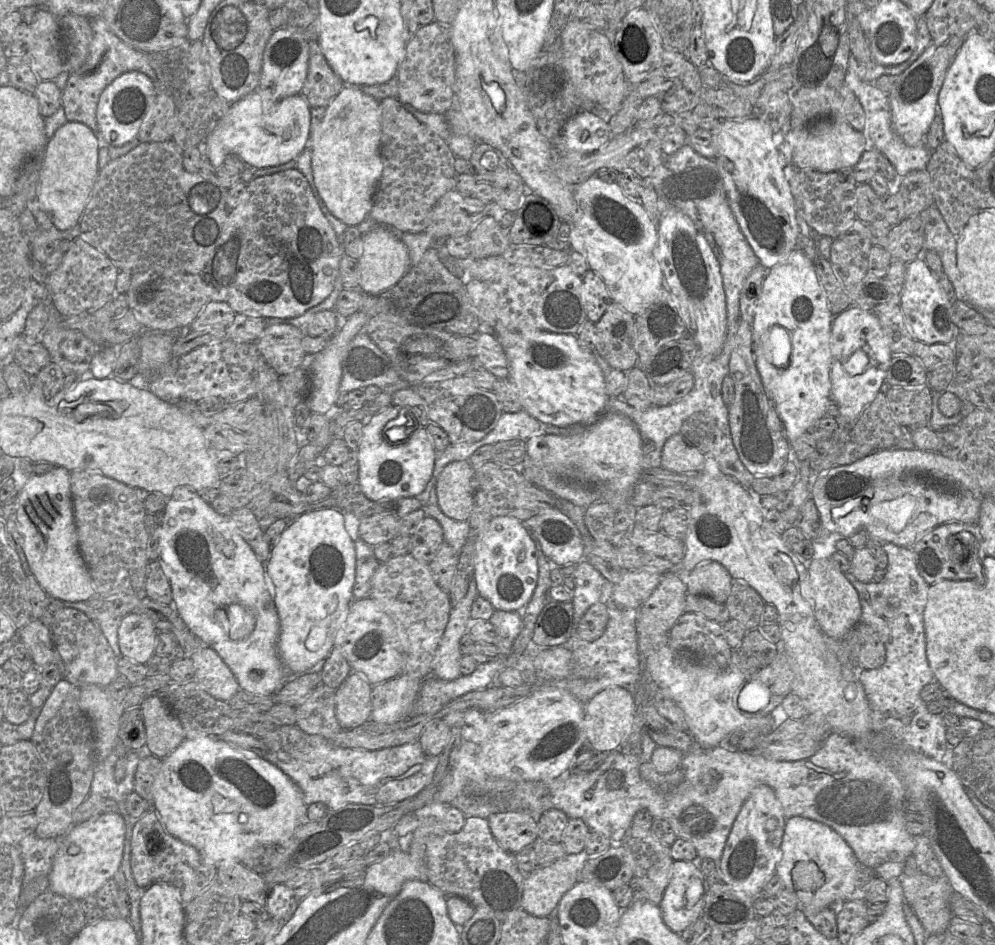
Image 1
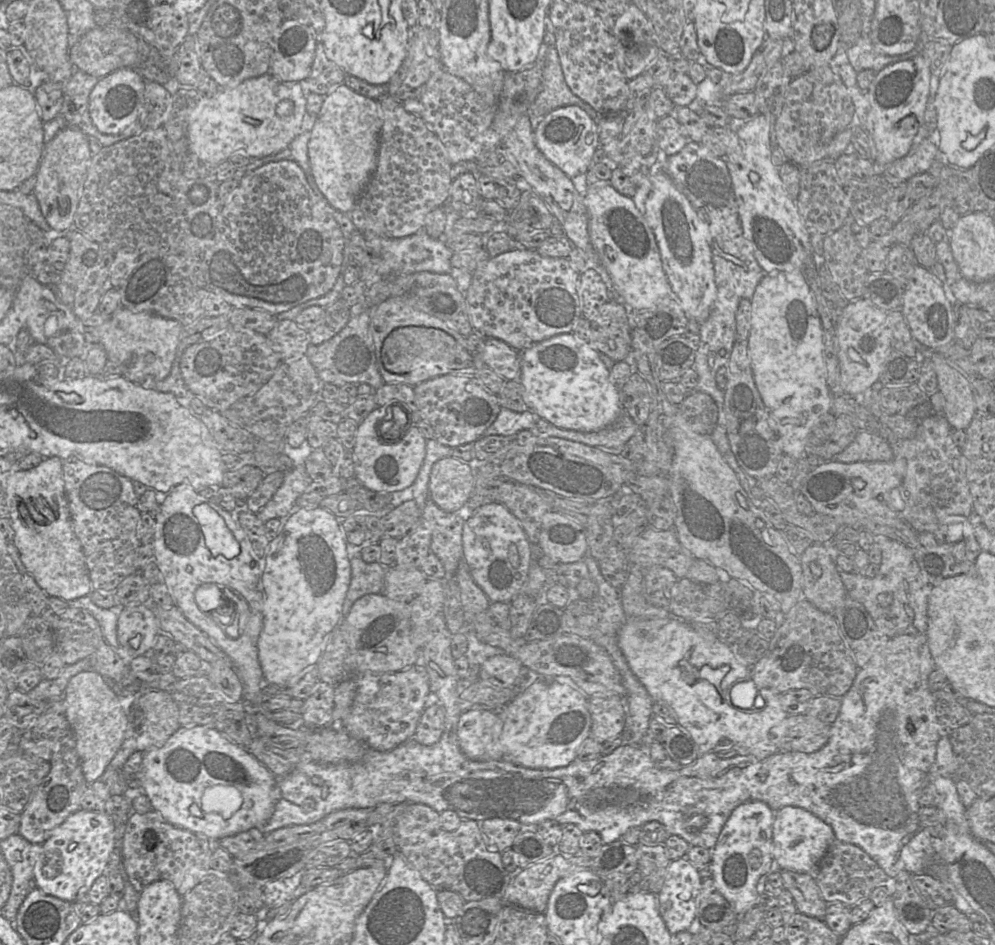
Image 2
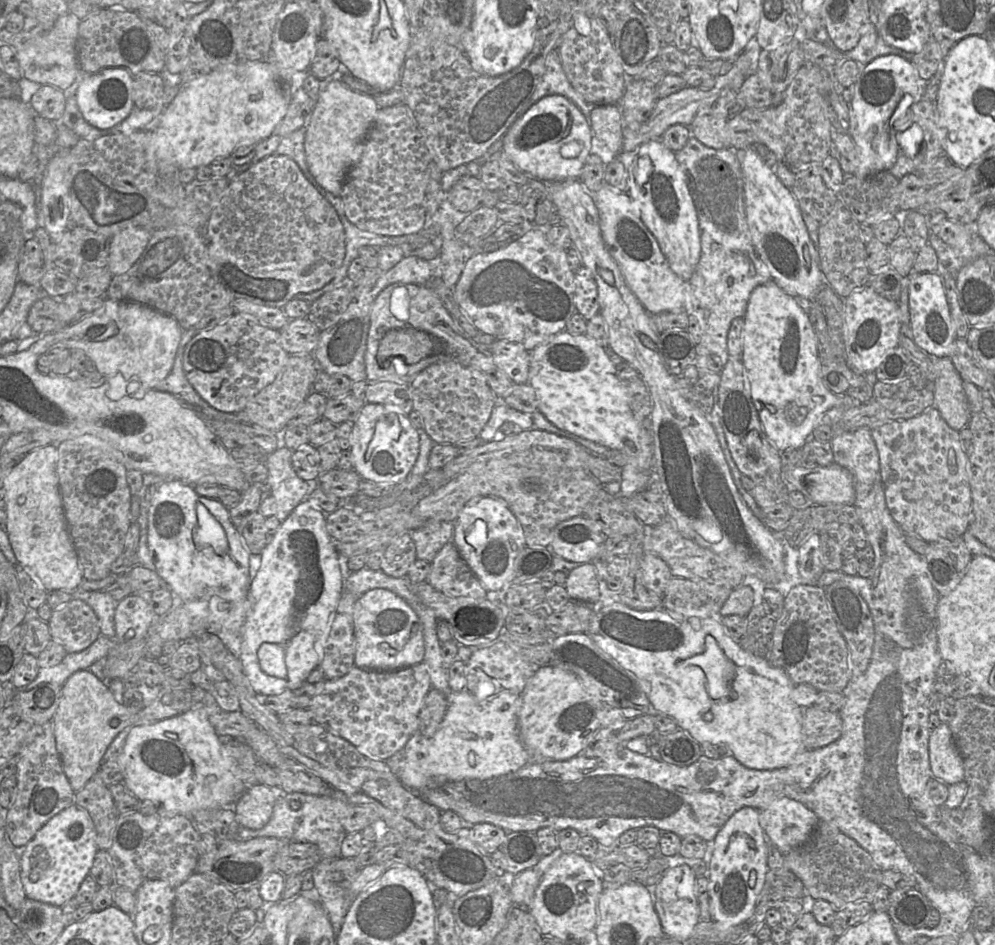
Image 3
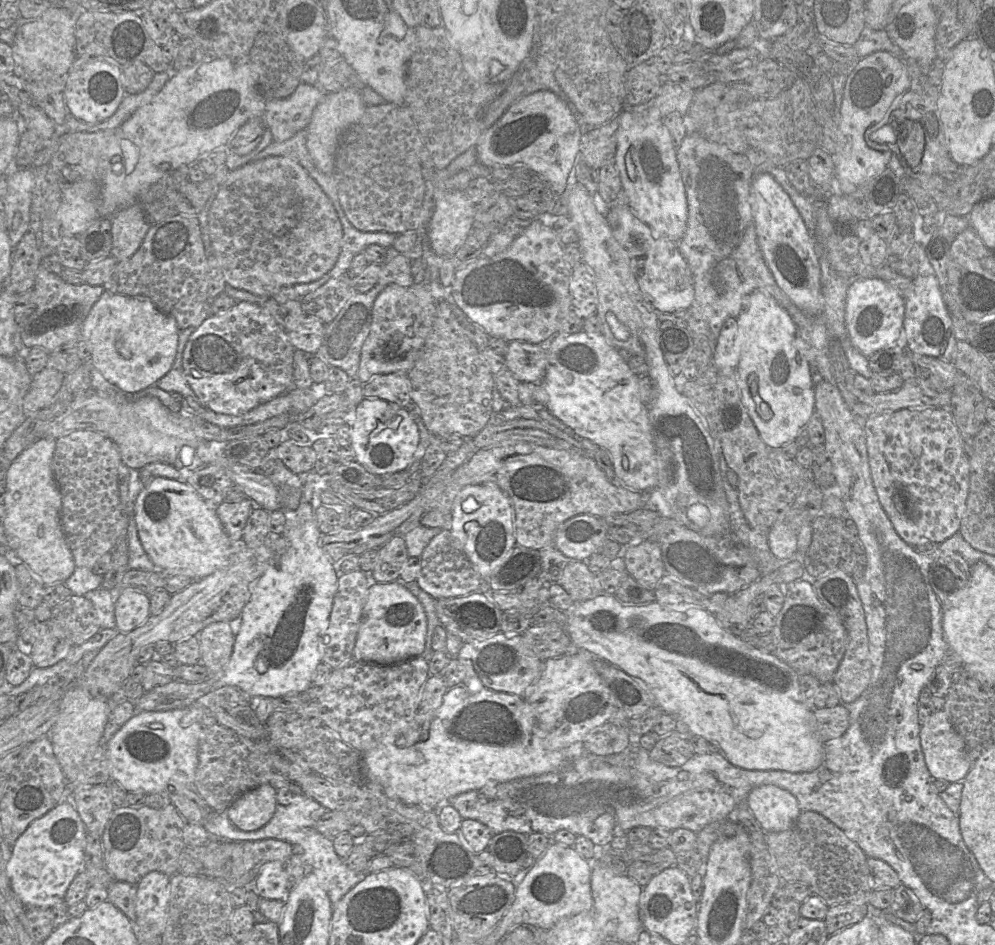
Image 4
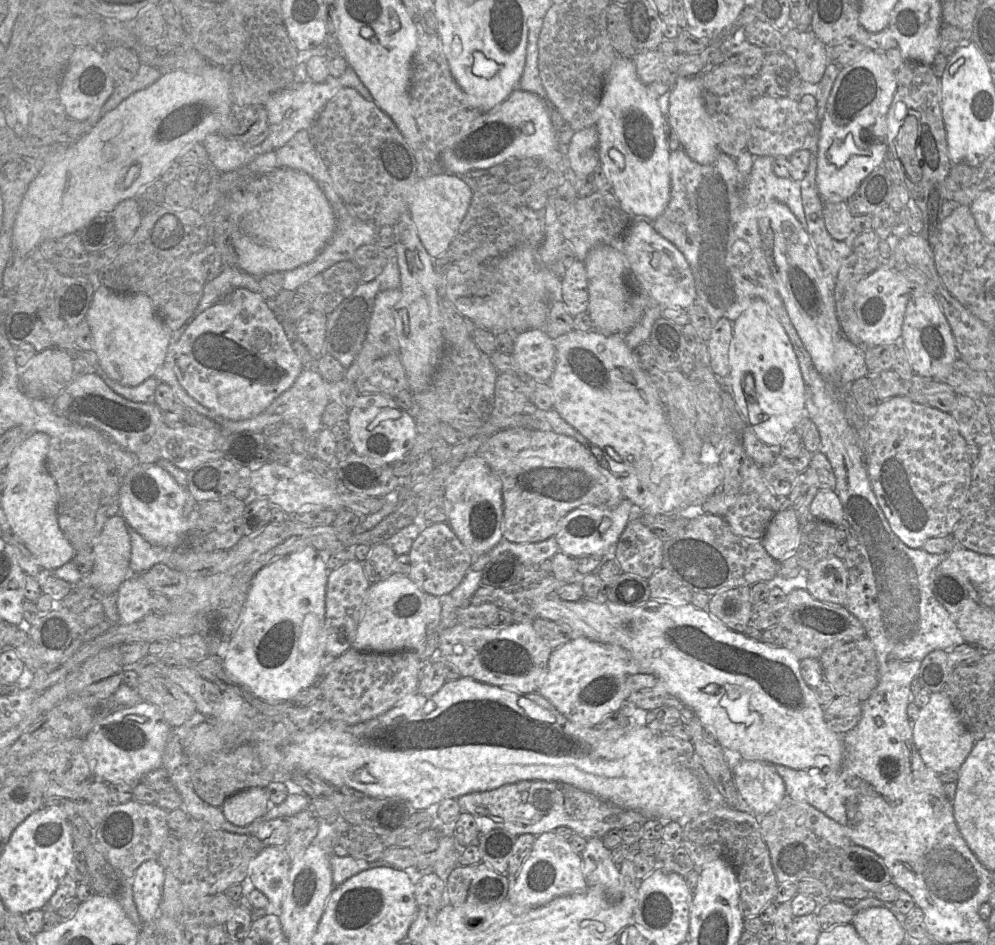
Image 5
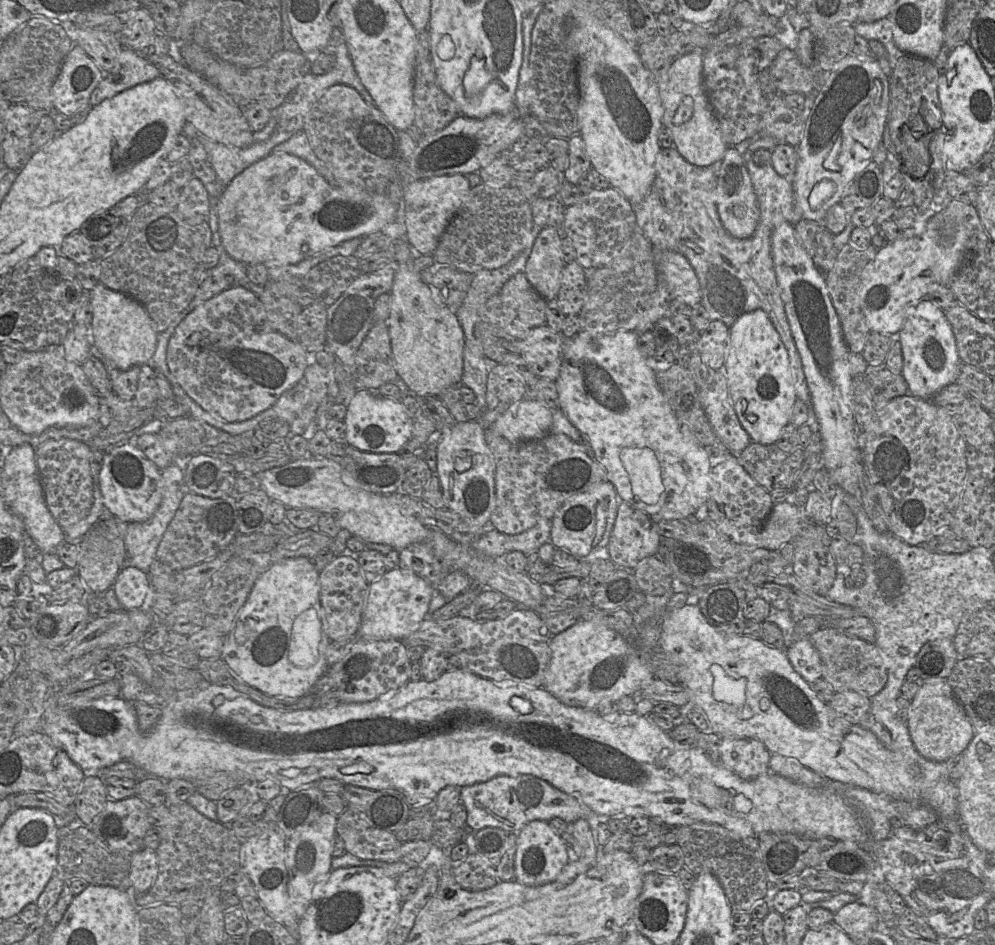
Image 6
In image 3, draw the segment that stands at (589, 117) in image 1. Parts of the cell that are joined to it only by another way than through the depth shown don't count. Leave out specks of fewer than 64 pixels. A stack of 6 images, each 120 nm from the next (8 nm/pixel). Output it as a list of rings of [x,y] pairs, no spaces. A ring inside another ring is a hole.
[[[548,95],[529,107],[502,138],[501,150],[523,172],[545,183],[579,179],[591,154],[593,131],[578,107],[561,95]]]

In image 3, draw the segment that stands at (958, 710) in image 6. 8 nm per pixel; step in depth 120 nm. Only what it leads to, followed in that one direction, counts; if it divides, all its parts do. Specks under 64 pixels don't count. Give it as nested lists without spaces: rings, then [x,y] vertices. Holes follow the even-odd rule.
[[[942,723],[931,730],[929,763],[934,777],[946,785],[964,781],[963,759],[953,742],[947,723]]]

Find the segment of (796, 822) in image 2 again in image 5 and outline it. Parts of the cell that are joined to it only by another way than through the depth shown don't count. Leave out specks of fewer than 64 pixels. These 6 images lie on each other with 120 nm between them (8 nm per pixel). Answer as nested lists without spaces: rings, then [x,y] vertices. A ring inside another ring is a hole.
[[[742,759],[732,773],[749,811],[758,818],[771,813],[787,799],[785,784],[772,764]]]

